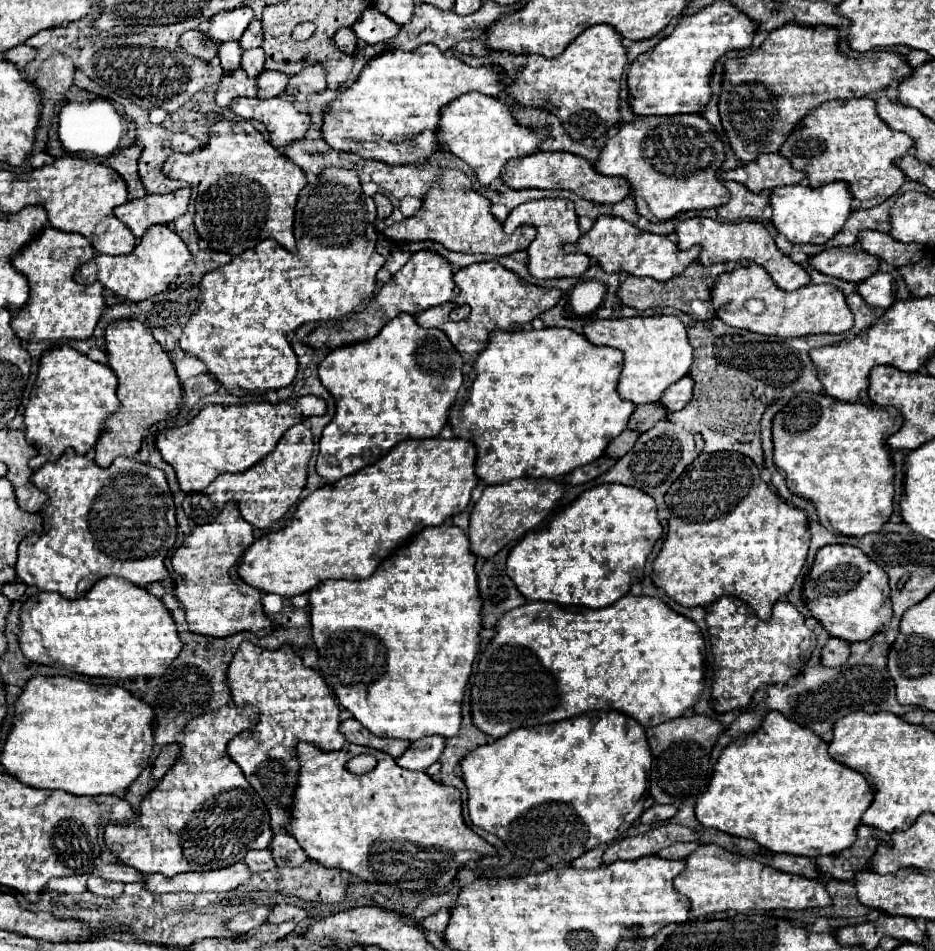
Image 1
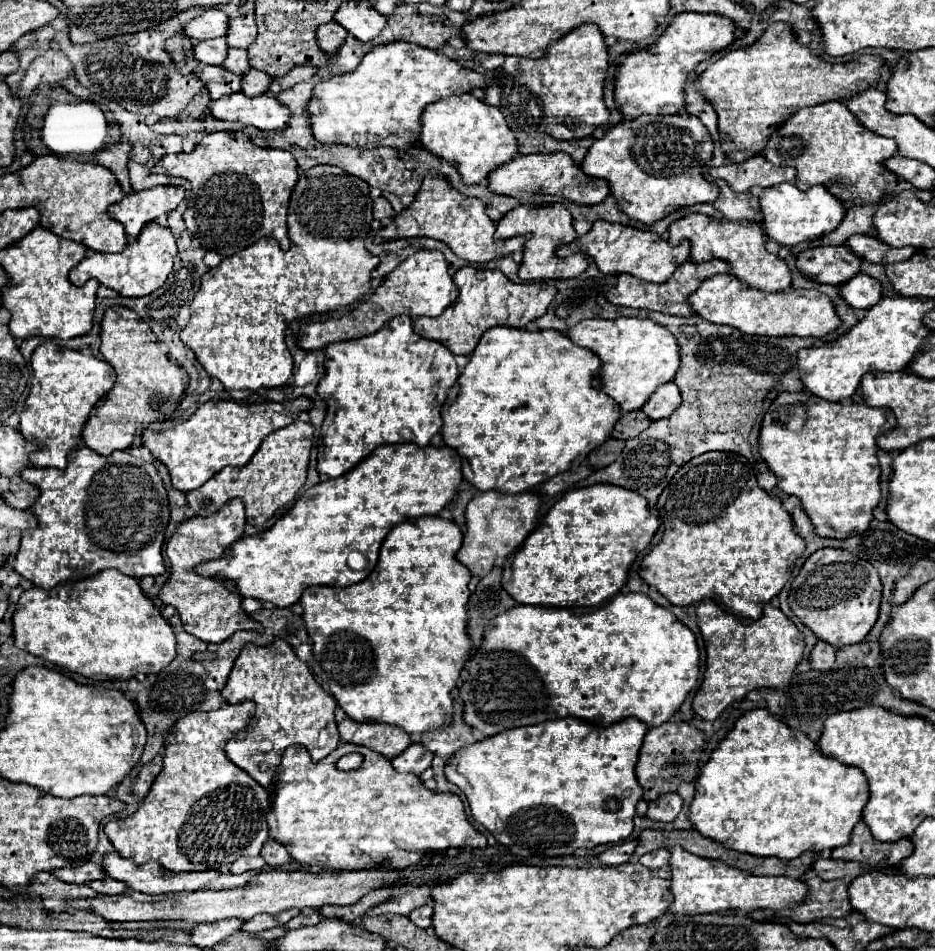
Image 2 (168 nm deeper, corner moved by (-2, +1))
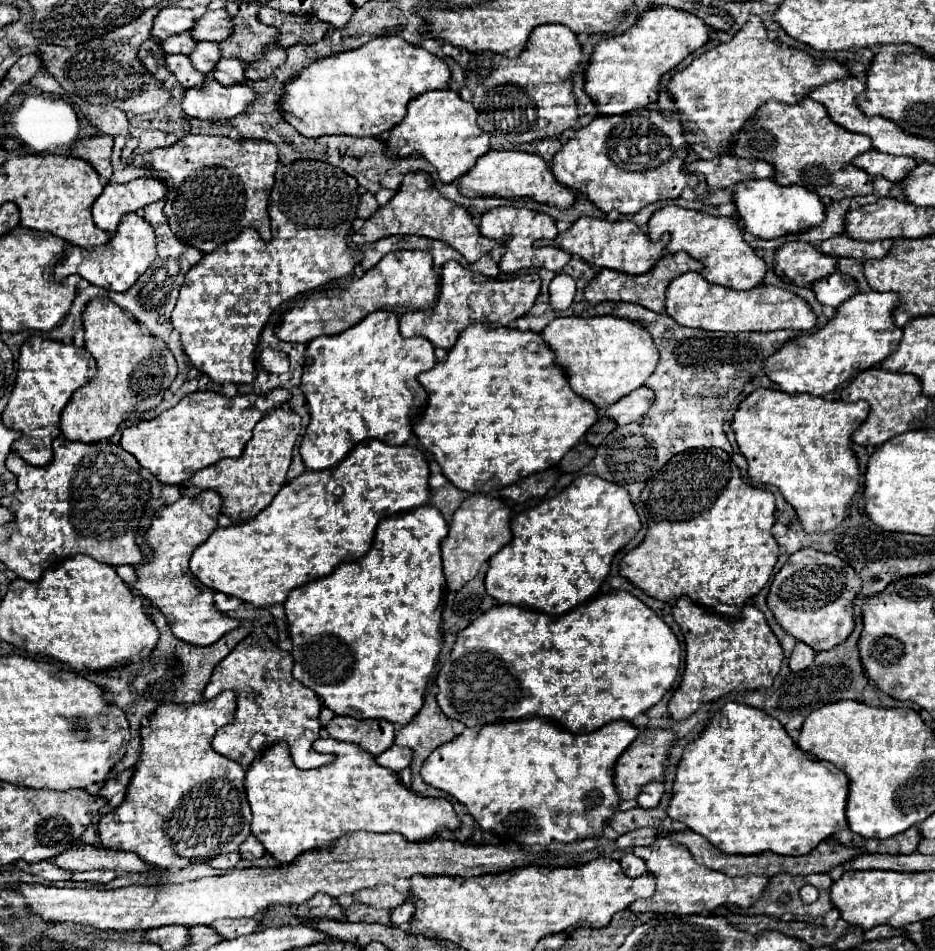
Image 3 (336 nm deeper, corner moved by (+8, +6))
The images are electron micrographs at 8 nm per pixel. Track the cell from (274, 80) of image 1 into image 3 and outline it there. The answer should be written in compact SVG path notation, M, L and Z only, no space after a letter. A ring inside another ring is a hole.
M222 58L220 64L216 64L216 68L212 70L212 76L216 82L224 84L224 86L232 86L232 84L240 84L244 80L244 68L242 62L236 58Z

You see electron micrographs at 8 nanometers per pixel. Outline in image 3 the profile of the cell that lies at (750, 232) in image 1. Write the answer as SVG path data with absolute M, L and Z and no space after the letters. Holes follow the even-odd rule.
M664 206L656 210L648 222L648 238L656 240L664 232L670 234L670 242L666 244L668 252L688 252L692 258L700 260L704 270L702 276L718 286L726 286L732 290L750 290L758 286L766 274L766 264L762 258L754 254L754 250L744 242L742 228L738 228L732 218L714 218L706 212L696 212L680 206Z

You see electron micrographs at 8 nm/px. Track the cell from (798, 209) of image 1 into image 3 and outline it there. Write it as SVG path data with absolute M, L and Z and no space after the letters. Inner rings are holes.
M748 180L734 188L734 204L744 230L762 240L774 240L784 234L802 232L824 220L824 204L814 192L800 186L778 186L774 180Z

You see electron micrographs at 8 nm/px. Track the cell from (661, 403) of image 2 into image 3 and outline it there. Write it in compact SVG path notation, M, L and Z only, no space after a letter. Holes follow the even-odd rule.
M642 386L642 388L634 390L634 392L630 392L628 396L624 396L620 402L610 404L608 408L600 410L598 412L598 418L608 416L618 426L622 426L622 424L628 424L628 422L638 420L644 414L644 410L650 408L650 404L652 404L652 392L646 386Z

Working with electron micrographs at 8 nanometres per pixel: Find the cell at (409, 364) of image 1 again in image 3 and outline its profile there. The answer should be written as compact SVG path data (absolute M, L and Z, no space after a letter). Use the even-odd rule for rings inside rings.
M378 310L342 334L314 338L306 346L304 358L306 368L302 374L302 392L310 406L310 424L300 444L300 456L308 470L328 470L336 466L356 444L368 438L376 438L394 446L406 444L406 440L412 436L412 420L426 404L426 392L416 376L436 364L434 346L430 340L402 338L398 332L396 314Z

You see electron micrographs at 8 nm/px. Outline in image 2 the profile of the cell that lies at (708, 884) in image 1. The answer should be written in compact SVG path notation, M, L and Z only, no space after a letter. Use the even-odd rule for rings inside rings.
M672 847L670 849L670 869L672 869L672 885L670 891L674 895L674 903L670 905L670 913L674 916L698 915L718 913L726 909L740 909L742 913L752 913L756 909L794 909L794 905L802 903L802 897L806 897L806 883L800 879L790 877L754 877L750 873L742 873L742 869L734 869L730 865L722 865L722 861L716 859L704 859L692 853L686 853L686 849Z

